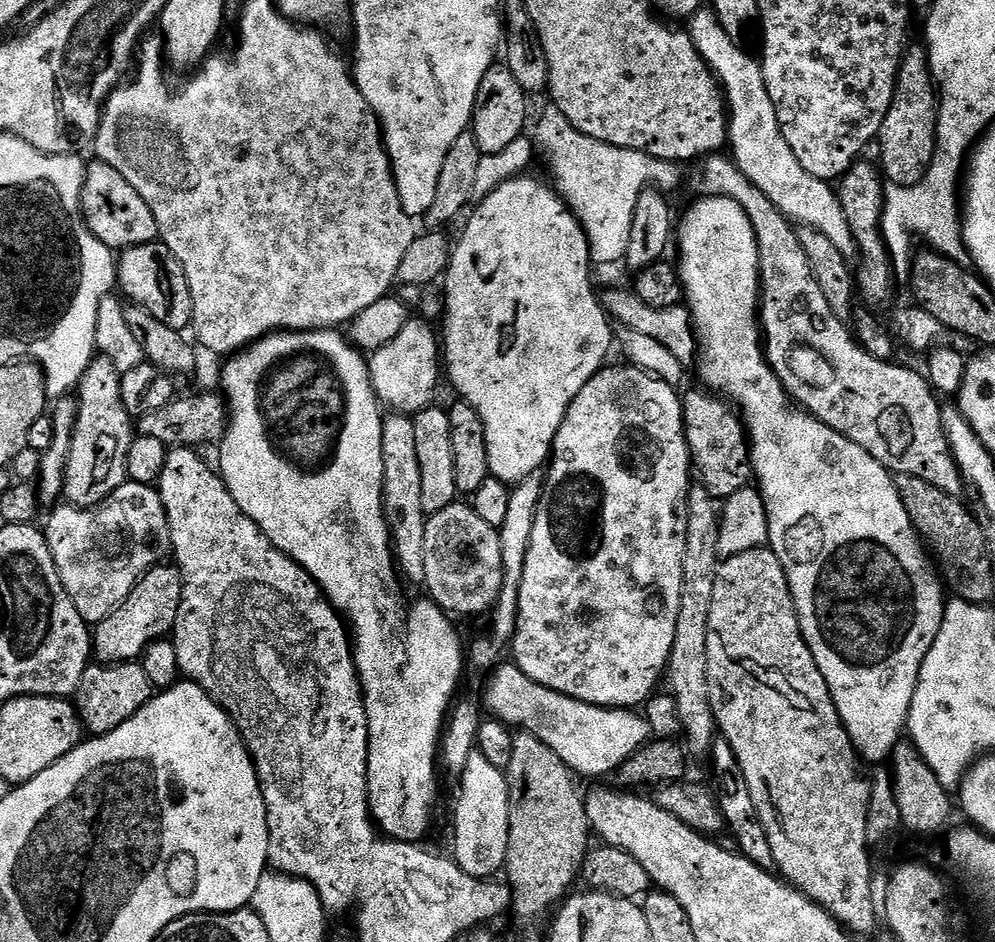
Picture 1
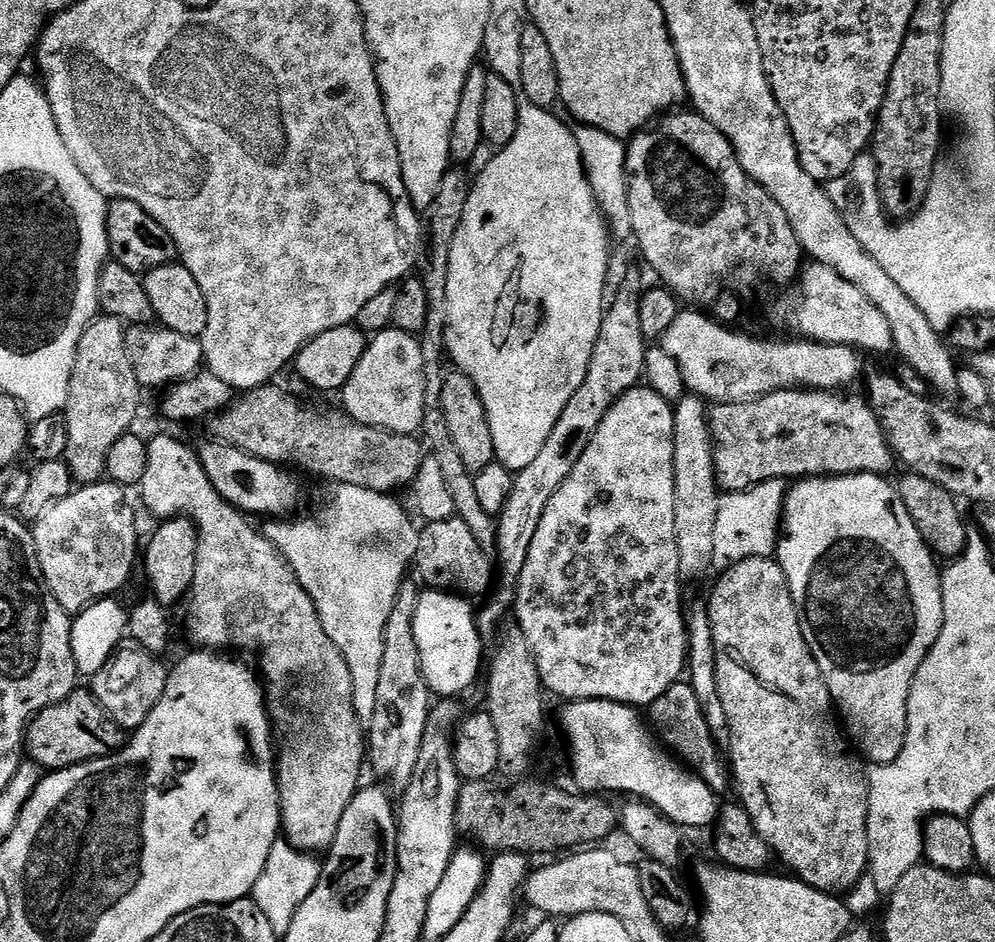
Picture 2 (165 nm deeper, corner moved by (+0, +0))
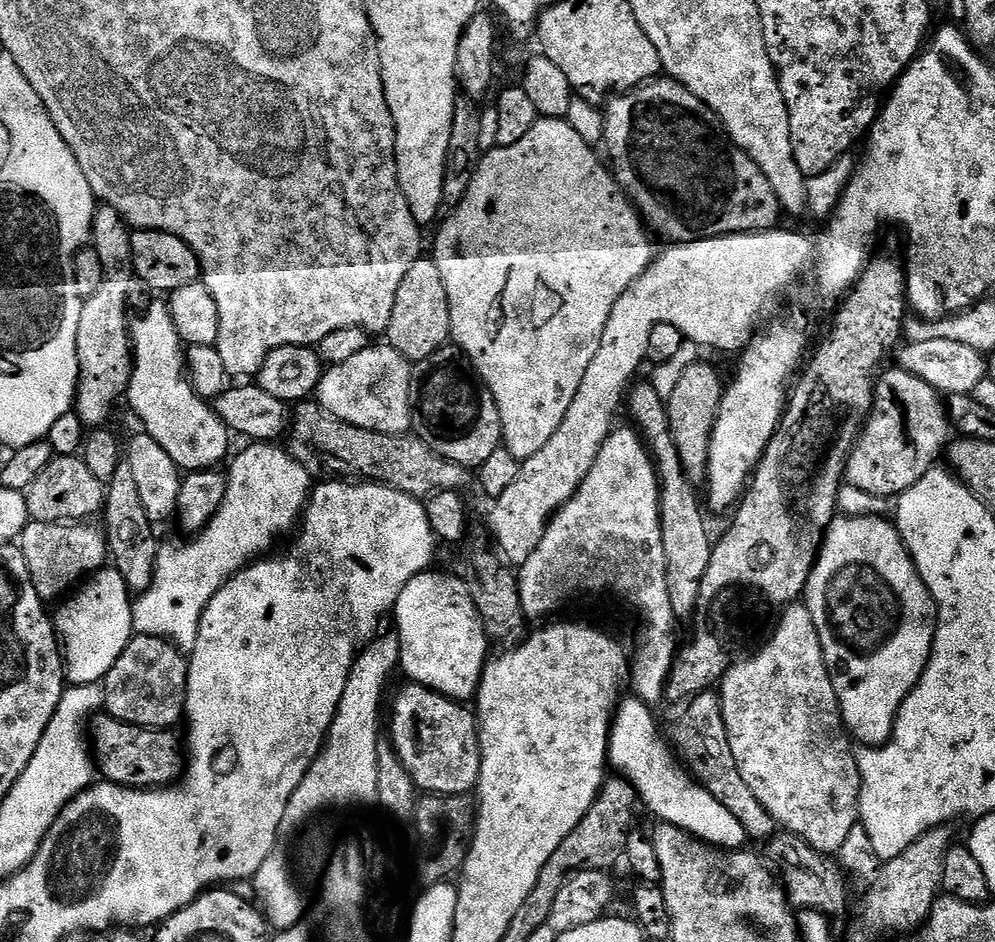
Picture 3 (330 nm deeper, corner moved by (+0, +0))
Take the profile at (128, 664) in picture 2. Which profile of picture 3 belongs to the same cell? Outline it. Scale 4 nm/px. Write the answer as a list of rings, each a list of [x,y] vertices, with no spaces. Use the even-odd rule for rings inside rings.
[[[137,635],[127,650],[120,655],[119,662],[103,681],[103,711],[121,722],[130,722],[143,728],[175,729],[176,723],[185,719],[184,695],[188,692],[188,660],[175,644],[157,642],[155,639]]]

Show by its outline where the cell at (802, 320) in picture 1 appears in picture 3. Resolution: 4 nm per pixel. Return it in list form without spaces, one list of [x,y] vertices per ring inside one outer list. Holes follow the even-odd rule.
[[[657,78],[630,92],[613,95],[607,104],[602,144],[608,147],[610,171],[636,205],[645,225],[657,237],[668,240],[664,242],[688,244],[691,240],[733,236],[735,232],[766,232],[779,225],[776,223],[782,209],[770,182],[766,182],[766,174],[738,145],[721,135],[722,125],[714,110],[689,88],[671,78]]]

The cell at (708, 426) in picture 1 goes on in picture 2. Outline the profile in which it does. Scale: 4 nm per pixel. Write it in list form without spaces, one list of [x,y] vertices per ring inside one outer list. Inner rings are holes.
[[[787,388],[771,392],[765,396],[759,396],[756,400],[746,402],[730,402],[729,404],[712,404],[708,414],[708,429],[712,439],[712,457],[714,458],[714,474],[716,475],[716,487],[721,493],[748,491],[760,483],[766,483],[768,479],[782,478],[807,478],[809,476],[849,476],[850,474],[862,474],[869,472],[875,476],[884,476],[894,465],[894,453],[888,447],[888,440],[884,436],[882,426],[878,418],[872,413],[867,399],[856,396],[844,397],[832,390],[801,390],[799,388]]]

